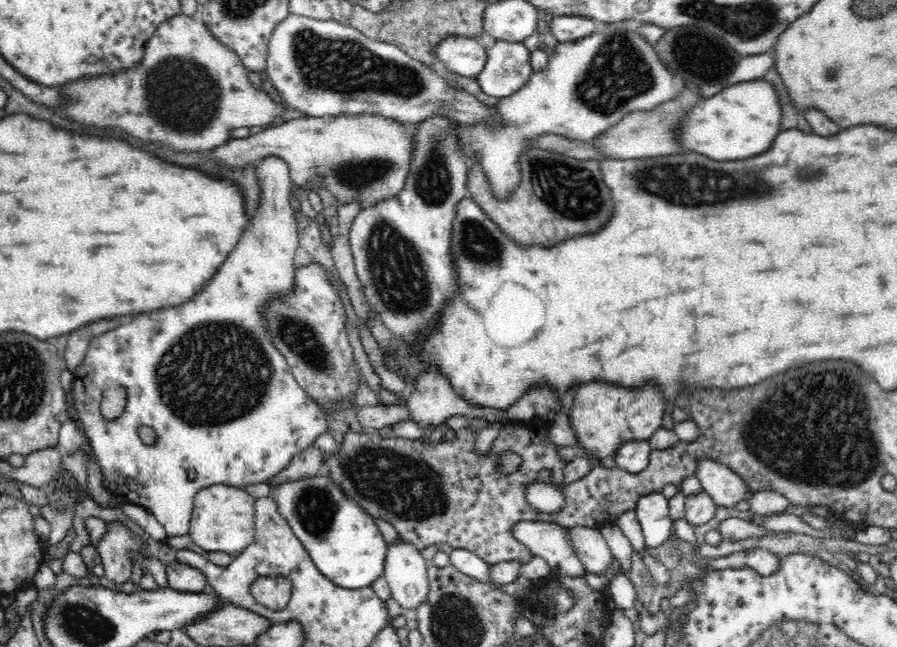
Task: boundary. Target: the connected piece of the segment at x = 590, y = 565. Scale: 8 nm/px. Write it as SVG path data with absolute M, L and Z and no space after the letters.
M599 526L592 529L569 527L569 537L587 573L603 576L612 572L611 565L614 557L600 533Z

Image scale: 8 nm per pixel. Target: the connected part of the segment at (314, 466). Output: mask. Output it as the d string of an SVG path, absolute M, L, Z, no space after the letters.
M312 444L296 454L290 464L281 473L272 477L268 483L280 484L284 480L300 480L323 473L326 456L320 447Z

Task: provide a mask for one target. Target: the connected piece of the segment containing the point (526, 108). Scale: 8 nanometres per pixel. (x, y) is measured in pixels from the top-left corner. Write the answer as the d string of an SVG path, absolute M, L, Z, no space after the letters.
M620 20L606 22L604 32L595 31L585 38L574 41L557 42L548 56L548 64L544 70L533 72L526 84L515 94L500 99L498 113L502 118L502 126L466 126L461 124L460 139L463 149L468 150L470 167L472 157L480 157L480 165L492 185L494 194L504 198L510 194L520 182L519 155L526 150L524 141L536 139L539 135L553 133L568 139L590 142L610 126L619 122L626 114L635 111L650 111L654 108L678 98L682 88L674 84L674 76L666 70L666 66L658 60L656 45L650 44L638 31L642 22L638 20Z

